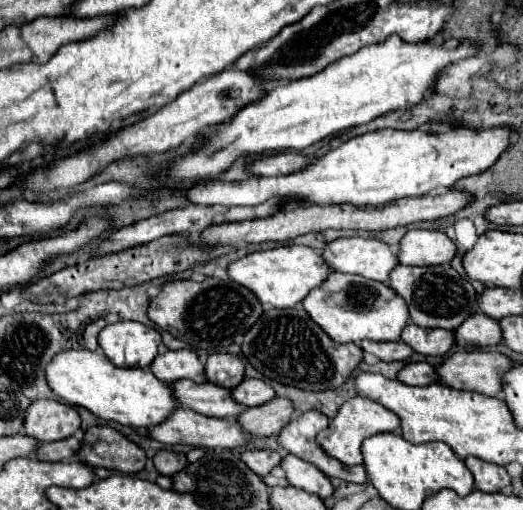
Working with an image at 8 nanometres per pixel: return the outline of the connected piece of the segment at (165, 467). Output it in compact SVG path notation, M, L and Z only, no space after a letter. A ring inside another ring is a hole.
M163 449L163 451L157 451L157 455L153 457L153 465L155 465L157 473L171 477L173 473L185 469L187 457L183 453L175 453L175 451Z

